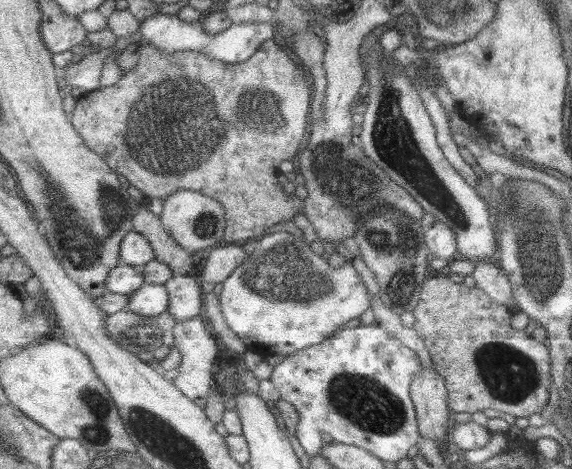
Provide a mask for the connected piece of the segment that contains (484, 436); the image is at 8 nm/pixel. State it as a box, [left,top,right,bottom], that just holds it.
[446,422,491,452]

